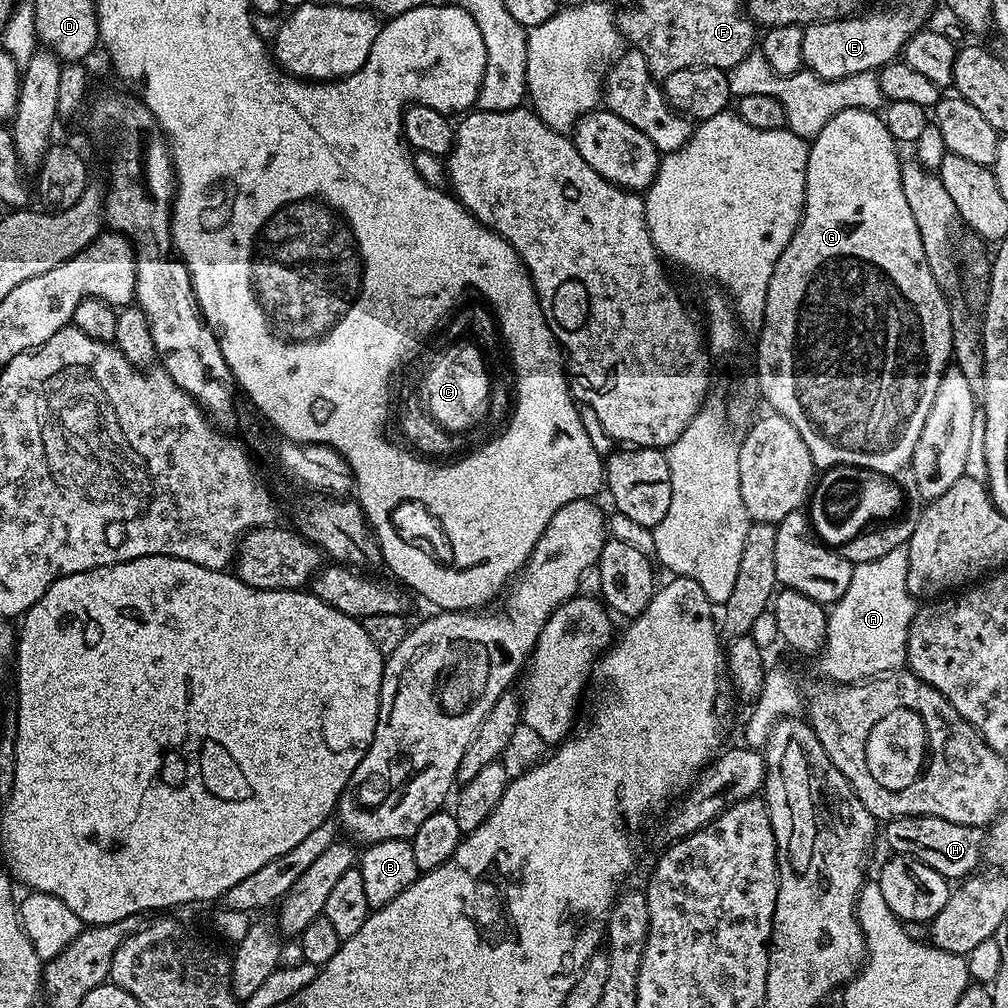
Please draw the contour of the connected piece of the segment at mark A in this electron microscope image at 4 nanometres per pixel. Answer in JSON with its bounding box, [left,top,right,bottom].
[819,547,917,684]

